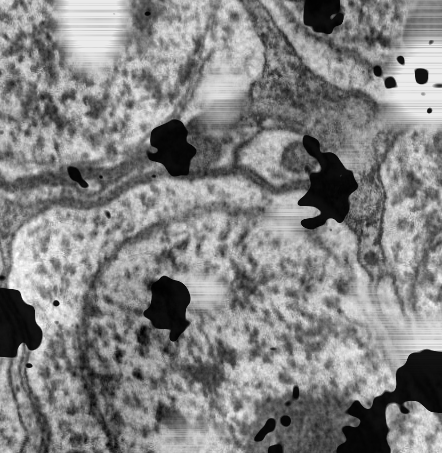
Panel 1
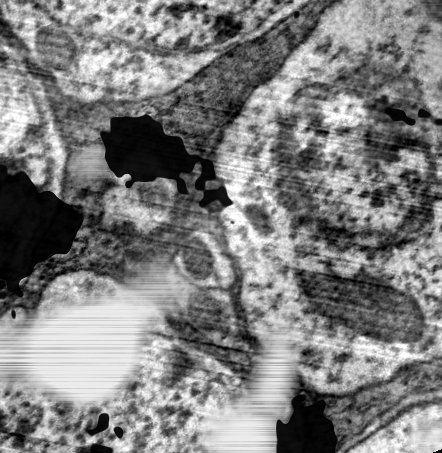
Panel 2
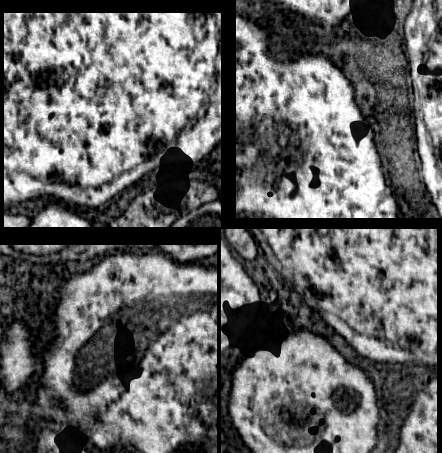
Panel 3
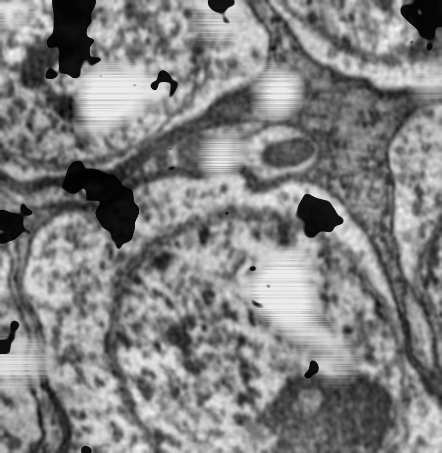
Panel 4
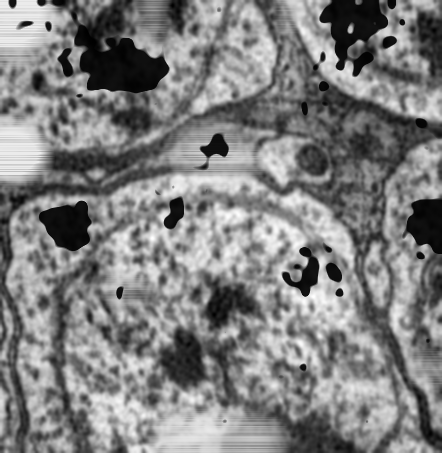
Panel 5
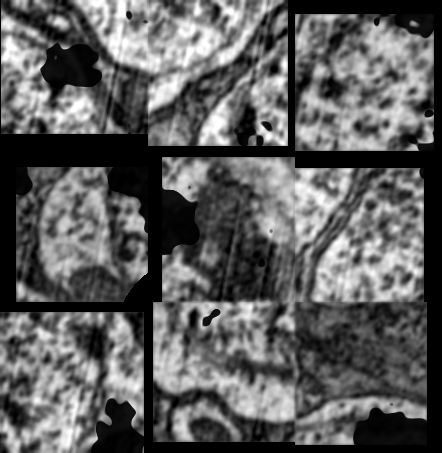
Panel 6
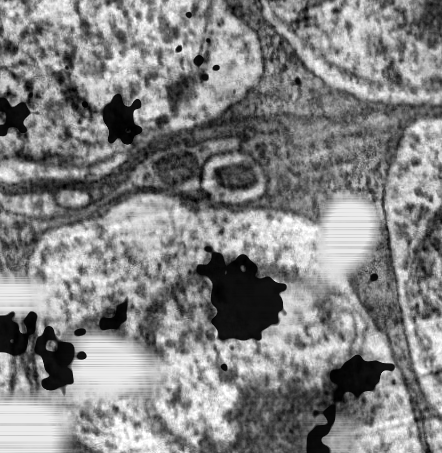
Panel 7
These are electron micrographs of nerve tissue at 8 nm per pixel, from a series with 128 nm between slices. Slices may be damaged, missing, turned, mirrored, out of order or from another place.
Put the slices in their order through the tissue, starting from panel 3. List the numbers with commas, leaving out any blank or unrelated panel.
3, 2, 7, 6, 4, 1, 5

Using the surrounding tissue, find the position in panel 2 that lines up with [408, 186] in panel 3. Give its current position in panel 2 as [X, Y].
[321, 11]

